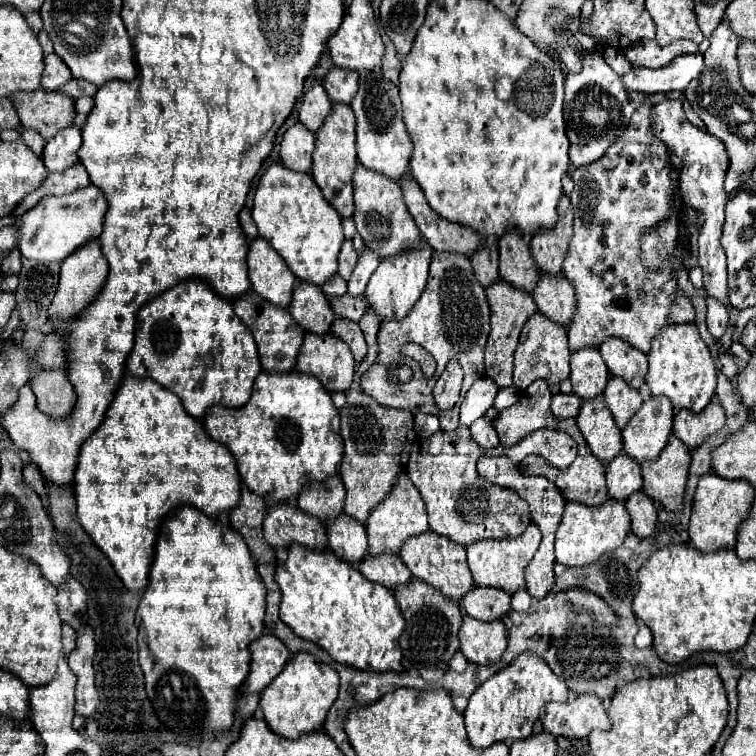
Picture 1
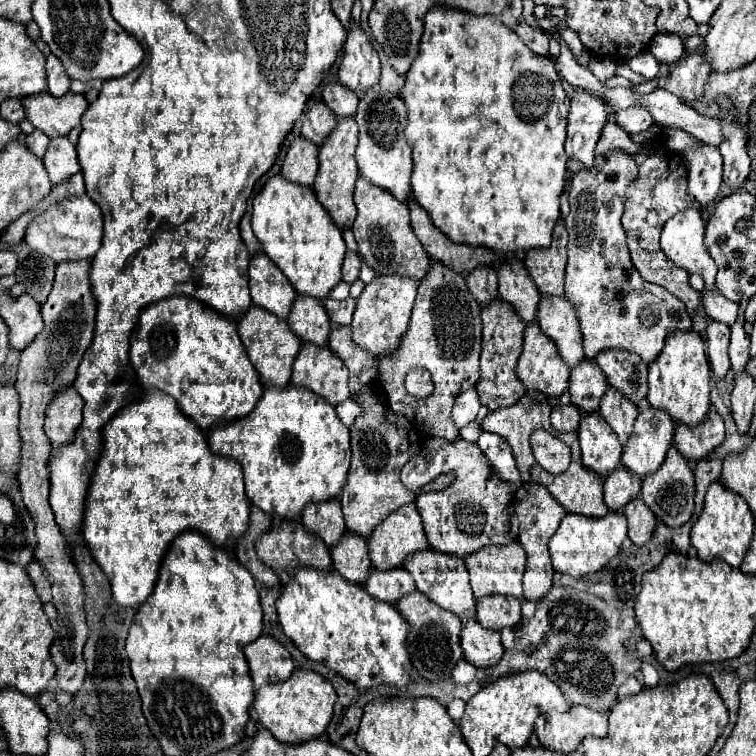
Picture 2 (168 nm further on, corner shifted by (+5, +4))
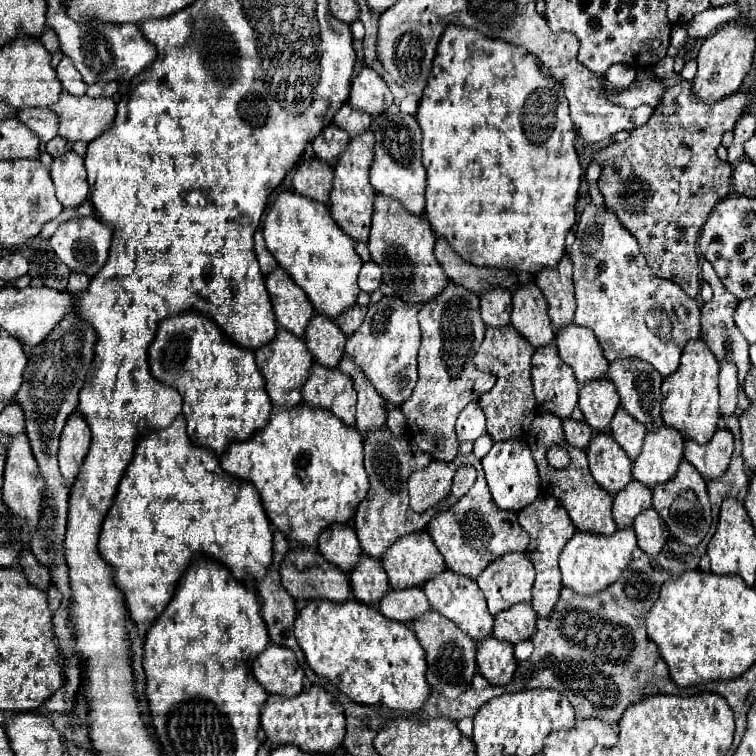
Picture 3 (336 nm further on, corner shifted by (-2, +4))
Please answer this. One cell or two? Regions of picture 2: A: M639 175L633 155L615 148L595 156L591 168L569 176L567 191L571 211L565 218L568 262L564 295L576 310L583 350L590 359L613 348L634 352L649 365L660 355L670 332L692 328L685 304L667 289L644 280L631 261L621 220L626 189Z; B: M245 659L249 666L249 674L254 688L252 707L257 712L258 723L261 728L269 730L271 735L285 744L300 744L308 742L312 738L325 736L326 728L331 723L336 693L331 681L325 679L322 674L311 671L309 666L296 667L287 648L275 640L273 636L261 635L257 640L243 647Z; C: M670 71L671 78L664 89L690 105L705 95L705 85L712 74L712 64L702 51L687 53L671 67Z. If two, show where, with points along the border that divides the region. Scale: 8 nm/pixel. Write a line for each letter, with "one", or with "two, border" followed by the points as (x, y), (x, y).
A: one
B: two, border (296, 667), (286, 679), (276, 682), (265, 682), (254, 691)
C: one

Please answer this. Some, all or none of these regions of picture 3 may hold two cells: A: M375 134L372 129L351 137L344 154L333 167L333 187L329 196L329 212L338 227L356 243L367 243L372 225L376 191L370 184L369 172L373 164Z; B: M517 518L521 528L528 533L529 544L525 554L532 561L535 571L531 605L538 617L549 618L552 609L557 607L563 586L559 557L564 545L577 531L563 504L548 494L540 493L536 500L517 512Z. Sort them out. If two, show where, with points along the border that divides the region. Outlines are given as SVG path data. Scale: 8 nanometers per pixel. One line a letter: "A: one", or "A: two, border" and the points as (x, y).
A: one
B: one

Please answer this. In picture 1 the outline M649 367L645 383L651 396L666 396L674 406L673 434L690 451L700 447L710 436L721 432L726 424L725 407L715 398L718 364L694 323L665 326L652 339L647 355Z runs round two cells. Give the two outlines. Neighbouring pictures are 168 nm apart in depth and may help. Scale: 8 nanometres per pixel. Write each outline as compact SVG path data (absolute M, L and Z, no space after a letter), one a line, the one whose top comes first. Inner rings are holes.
M694 323L665 326L652 339L647 357L649 367L645 383L652 392L651 396L666 396L674 409L685 409L696 414L702 412L702 409L715 398L719 366Z
M713 398L702 412L676 410L673 420L673 434L678 437L690 451L700 447L710 436L721 432L726 424L725 407L717 398Z

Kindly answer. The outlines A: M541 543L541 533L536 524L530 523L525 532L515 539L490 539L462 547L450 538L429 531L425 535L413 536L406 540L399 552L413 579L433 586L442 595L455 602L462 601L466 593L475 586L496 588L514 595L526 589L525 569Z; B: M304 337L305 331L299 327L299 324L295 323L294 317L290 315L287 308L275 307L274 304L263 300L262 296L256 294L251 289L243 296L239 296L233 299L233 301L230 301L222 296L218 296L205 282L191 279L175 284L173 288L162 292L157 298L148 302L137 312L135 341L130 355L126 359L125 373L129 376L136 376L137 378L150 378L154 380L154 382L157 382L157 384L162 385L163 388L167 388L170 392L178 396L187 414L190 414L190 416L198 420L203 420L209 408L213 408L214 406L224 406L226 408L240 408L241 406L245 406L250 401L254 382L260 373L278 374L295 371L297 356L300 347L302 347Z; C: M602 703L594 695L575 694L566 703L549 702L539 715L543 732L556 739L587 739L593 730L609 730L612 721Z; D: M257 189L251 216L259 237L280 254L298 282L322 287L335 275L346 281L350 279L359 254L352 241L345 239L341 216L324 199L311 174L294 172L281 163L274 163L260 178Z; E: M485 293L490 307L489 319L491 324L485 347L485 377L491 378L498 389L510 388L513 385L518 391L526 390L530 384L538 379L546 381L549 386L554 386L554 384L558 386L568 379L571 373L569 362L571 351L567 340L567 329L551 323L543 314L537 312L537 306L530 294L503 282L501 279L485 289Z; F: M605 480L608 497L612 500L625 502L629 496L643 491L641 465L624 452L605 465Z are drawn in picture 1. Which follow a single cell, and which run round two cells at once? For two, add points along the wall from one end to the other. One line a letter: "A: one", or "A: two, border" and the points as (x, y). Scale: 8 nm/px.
A: two, border (466, 547), (467, 566), (475, 585)
B: two, border (233, 301), (233, 312), (250, 332), (256, 347), (259, 364), (263, 371)
C: one
D: two, border (344, 238), (337, 259), (337, 274)
E: two, border (537, 312), (521, 327), (513, 357), (513, 384)
F: one

